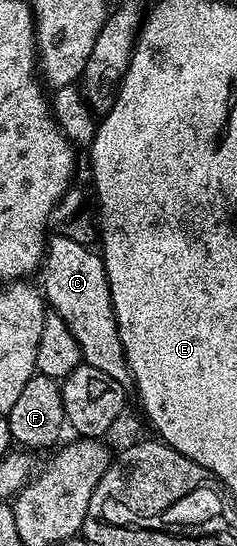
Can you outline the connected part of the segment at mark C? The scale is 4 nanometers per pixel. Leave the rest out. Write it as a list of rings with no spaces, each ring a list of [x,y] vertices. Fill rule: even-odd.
[[[58,233],[52,234],[43,252],[41,294],[50,310],[69,325],[69,333],[73,333],[83,354],[83,363],[101,369],[113,377],[113,381],[127,385],[132,382],[131,370],[117,329],[103,256],[98,250],[91,250],[95,249],[88,244],[69,241],[69,237]]]

